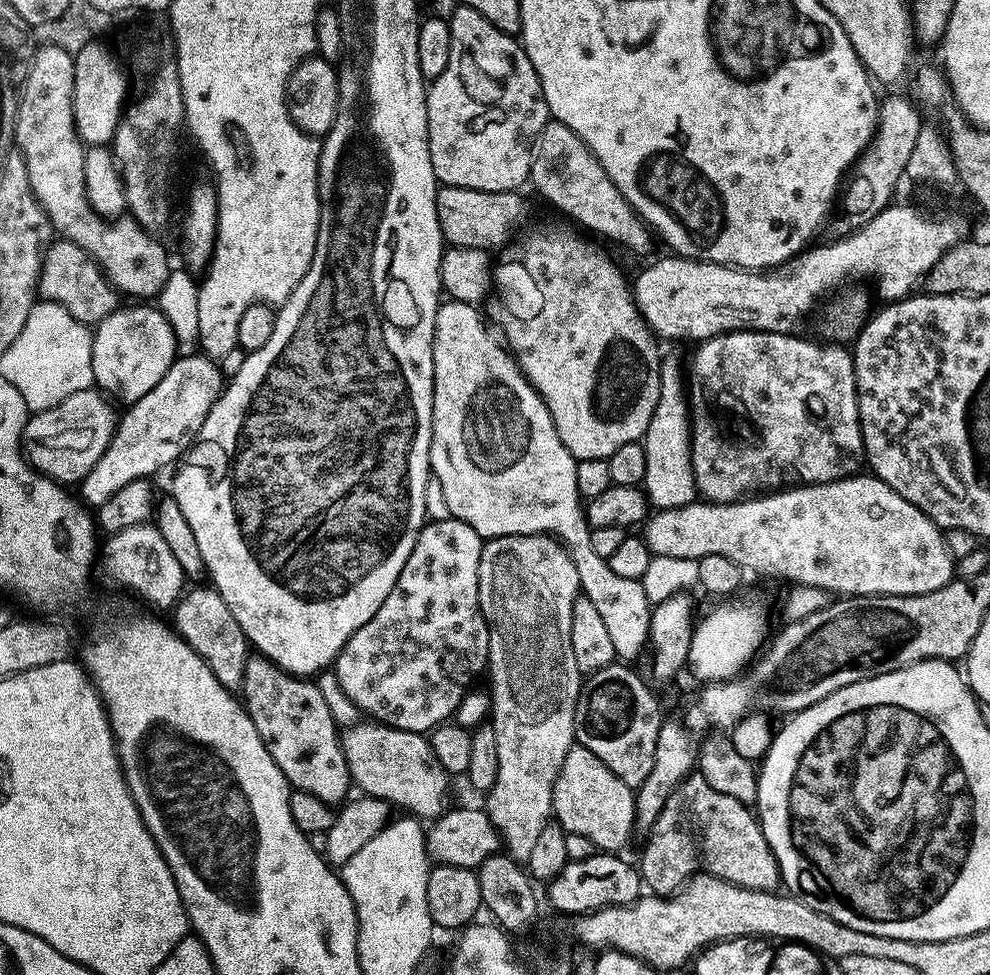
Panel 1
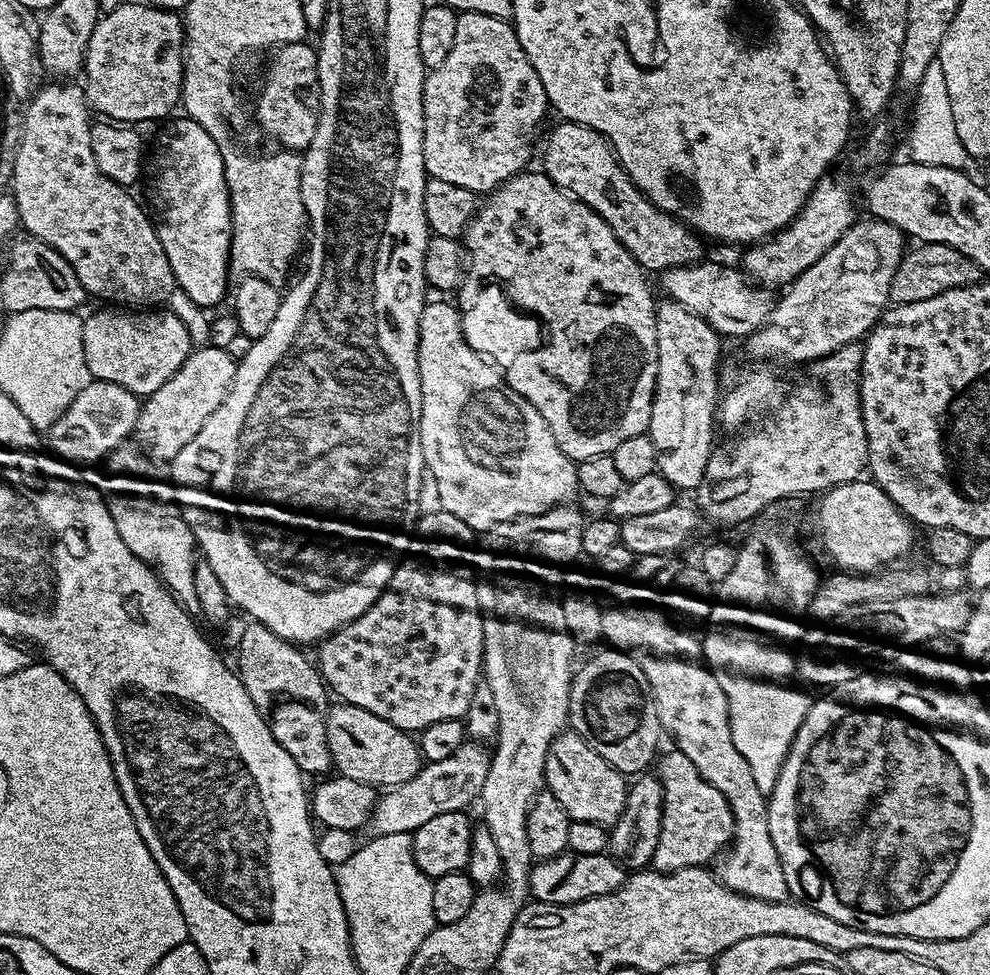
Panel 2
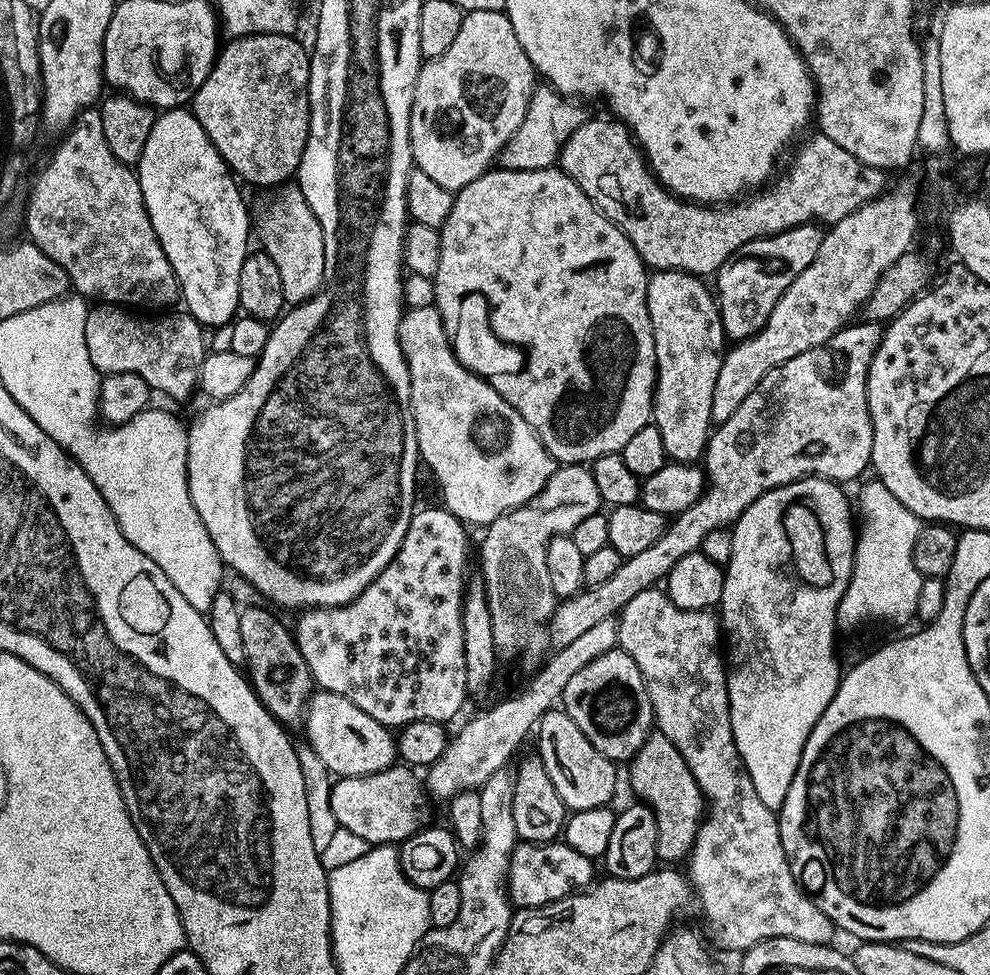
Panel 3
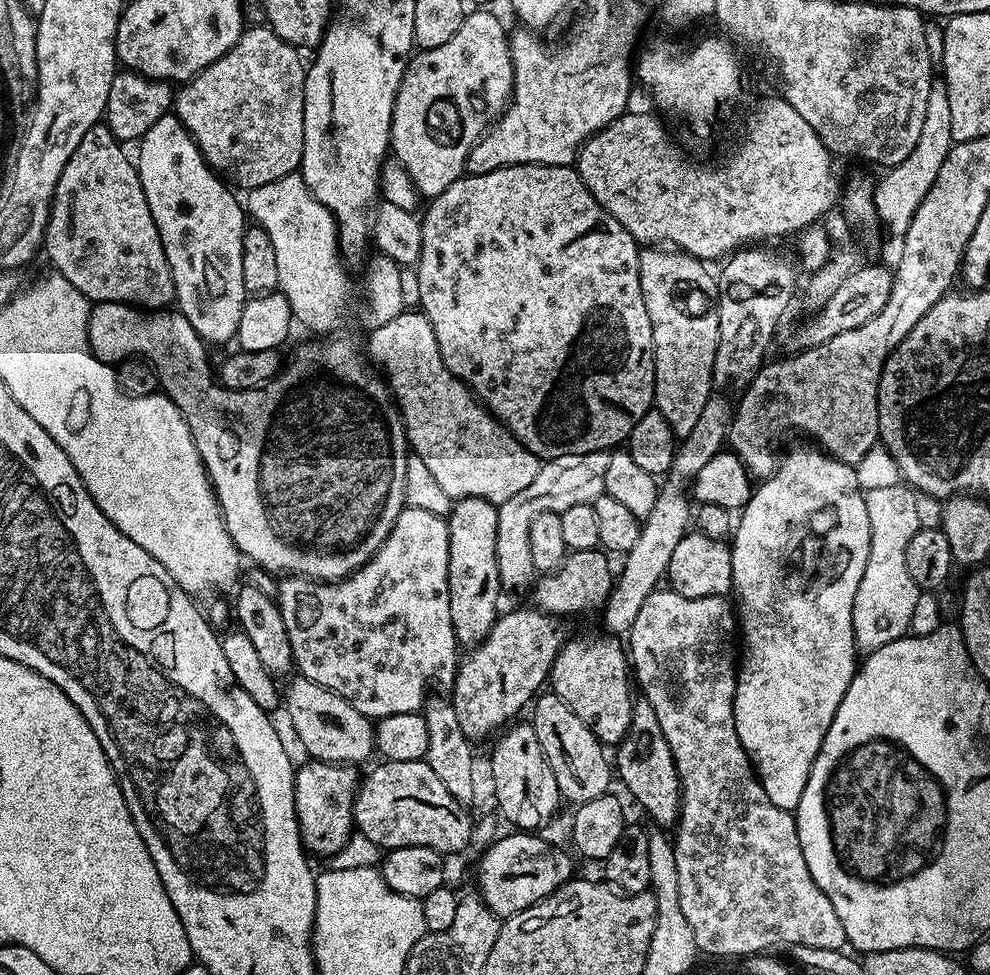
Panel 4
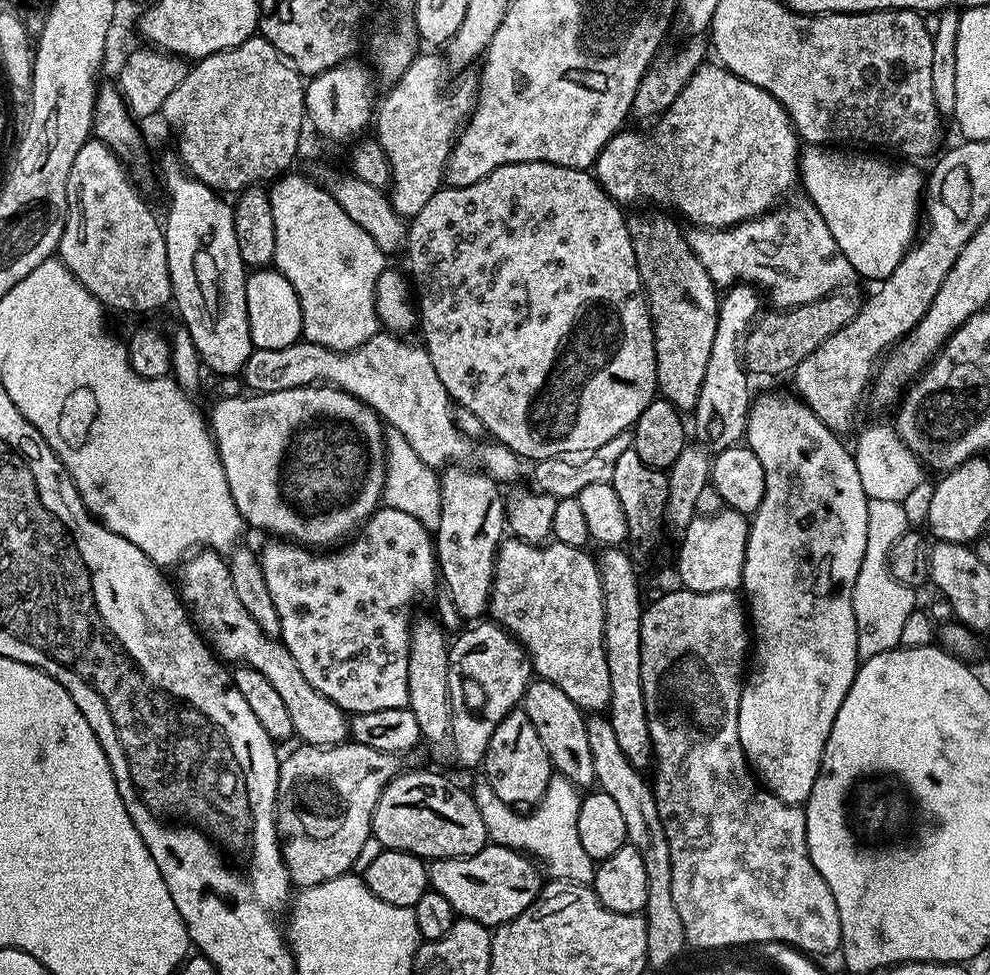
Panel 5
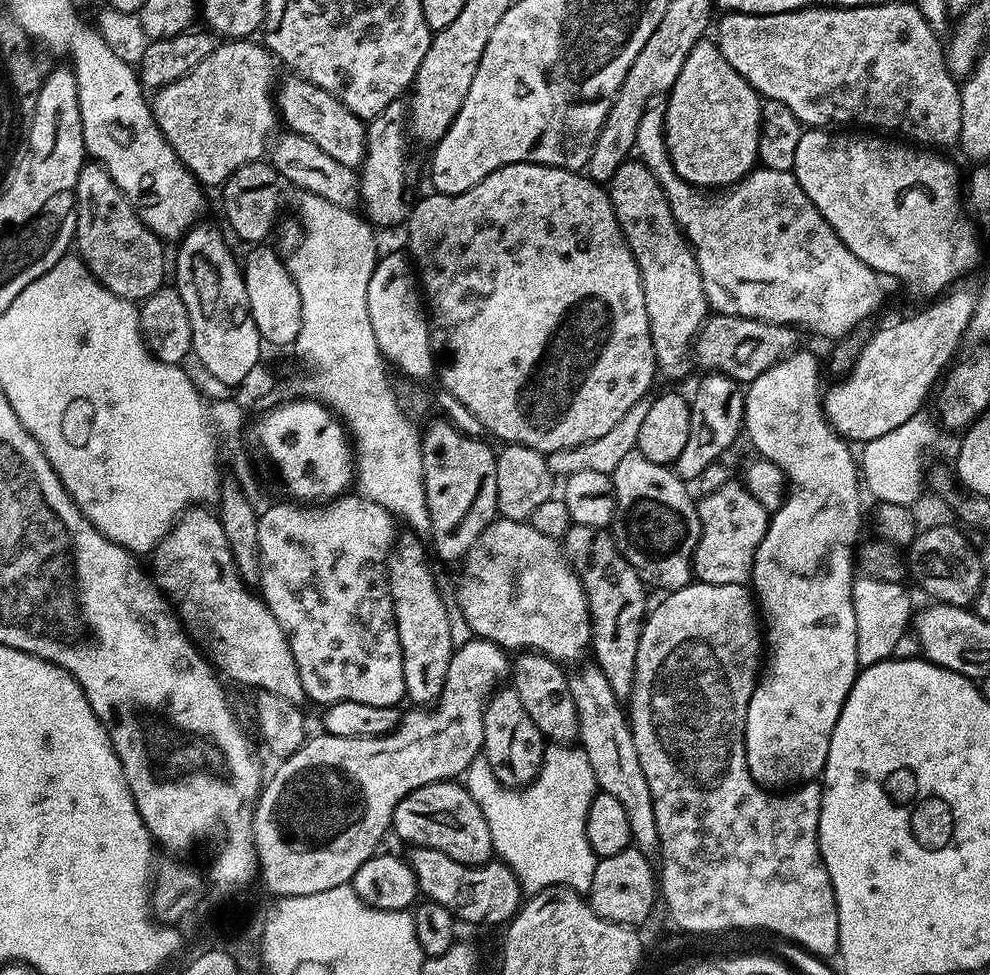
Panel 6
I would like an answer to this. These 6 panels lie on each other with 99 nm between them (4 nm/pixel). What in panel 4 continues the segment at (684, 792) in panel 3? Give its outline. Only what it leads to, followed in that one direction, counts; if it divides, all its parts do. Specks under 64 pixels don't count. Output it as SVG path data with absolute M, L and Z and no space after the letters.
M640 694L632 701L630 714L630 730L620 739L614 748L614 772L624 783L624 788L640 803L640 808L653 820L655 827L668 830L680 818L680 779L674 762L674 754L670 754L670 746L666 742L666 734L662 734L662 725L654 715L654 706Z

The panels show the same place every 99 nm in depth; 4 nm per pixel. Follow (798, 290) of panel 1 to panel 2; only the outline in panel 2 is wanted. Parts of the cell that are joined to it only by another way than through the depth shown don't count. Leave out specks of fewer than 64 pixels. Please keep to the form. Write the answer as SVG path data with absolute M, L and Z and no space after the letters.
M697 262L685 268L667 268L659 277L660 288L667 299L686 306L698 318L706 321L721 337L747 338L768 320L774 307L774 296L769 289L751 281L739 267Z

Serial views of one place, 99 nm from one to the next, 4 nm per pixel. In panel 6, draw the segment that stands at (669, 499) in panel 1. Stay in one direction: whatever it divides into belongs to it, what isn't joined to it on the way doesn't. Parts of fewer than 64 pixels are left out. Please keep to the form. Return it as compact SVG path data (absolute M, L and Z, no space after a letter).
M639 159L625 160L615 172L610 181L610 195L612 209L640 271L659 375L680 380L694 368L692 345L710 315L696 254L674 218L662 186Z

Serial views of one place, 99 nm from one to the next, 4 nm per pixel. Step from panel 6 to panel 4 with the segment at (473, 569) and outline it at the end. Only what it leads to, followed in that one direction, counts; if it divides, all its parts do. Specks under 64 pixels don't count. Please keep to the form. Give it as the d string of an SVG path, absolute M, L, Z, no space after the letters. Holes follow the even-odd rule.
M591 548L581 552L569 551L564 565L557 572L541 575L531 589L531 603L542 612L557 618L572 616L575 612L588 612L591 608L603 609L614 587L614 568L608 565L609 557L603 551ZM615 635L576 636L565 639L552 663L551 691L555 692L605 746L615 746L630 730L634 699L634 680L630 675L630 656Z

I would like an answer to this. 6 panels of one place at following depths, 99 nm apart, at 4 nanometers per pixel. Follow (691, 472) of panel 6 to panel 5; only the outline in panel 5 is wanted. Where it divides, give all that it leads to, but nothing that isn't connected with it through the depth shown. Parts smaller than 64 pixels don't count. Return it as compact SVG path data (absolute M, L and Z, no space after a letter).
M737 282L719 297L720 313L716 315L714 346L710 346L706 375L702 377L694 409L696 432L701 436L699 439L712 450L739 445L748 430L748 409L752 406L754 392L748 389L750 373L742 359L742 341L749 335L761 311L759 295L761 293L753 285Z

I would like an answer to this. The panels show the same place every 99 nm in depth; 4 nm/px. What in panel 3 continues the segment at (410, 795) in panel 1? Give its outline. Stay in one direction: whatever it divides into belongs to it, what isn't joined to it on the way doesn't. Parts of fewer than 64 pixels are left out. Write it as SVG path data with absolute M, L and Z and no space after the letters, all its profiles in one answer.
M313 691L304 713L303 728L308 743L333 777L378 774L397 763L397 737L382 722L374 722L366 710L358 710L350 698L342 698L342 694Z

